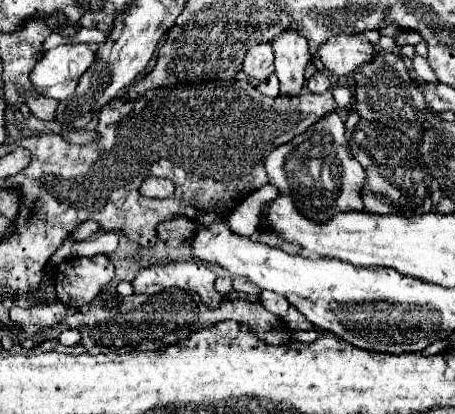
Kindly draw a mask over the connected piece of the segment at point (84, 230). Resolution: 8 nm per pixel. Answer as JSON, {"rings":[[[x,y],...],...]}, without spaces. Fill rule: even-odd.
{"rings":[[[87,220],[87,222],[83,222],[83,224],[79,224],[75,230],[73,230],[73,234],[71,234],[71,238],[73,240],[86,240],[90,236],[93,236],[95,232],[99,232],[101,230],[101,226],[97,224],[97,222],[93,220]]]}

